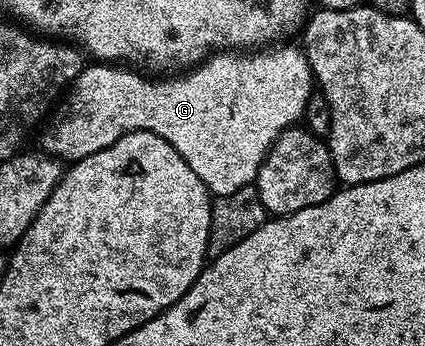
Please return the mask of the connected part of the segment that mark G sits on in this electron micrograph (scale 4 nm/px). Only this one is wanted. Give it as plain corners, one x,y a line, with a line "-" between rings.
273,47
268,51
259,51
250,55
238,55
233,51
223,51
218,55
210,56
208,59
202,61
200,65
174,76
177,77
174,81
149,82
147,78
140,77
137,73
132,73
129,70
132,68
118,67
113,63
86,64
82,68
80,75
69,86
63,100
52,110
51,116
44,122
44,125
46,125
45,130
41,133
42,146
40,145
40,148
50,157
58,158
65,163
72,163
79,159
87,159
87,155
95,155
95,151
103,151
103,147
111,147
111,143
115,143
123,135
134,133
135,131
151,131
155,135
159,135
159,139
167,139
167,143
171,143
171,147
175,147
175,151
179,151
179,155
183,155
187,167
191,167
191,171
195,171
195,175
199,175
199,179
209,188
210,194
217,197
231,195
231,191
239,191
239,187
252,185
256,182
257,172
265,161
265,157
269,154
269,148
271,148
283,130
296,126
304,118
309,97
315,92
313,72
309,70
309,64
307,63
304,52
300,48
277,48
281,47

